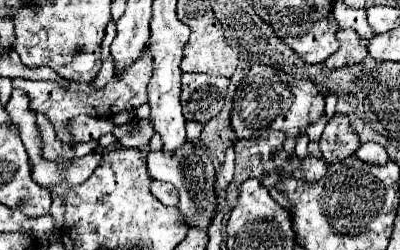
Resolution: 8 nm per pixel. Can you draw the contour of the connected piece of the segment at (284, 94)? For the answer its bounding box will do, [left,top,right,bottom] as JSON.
[232,65,324,153]

